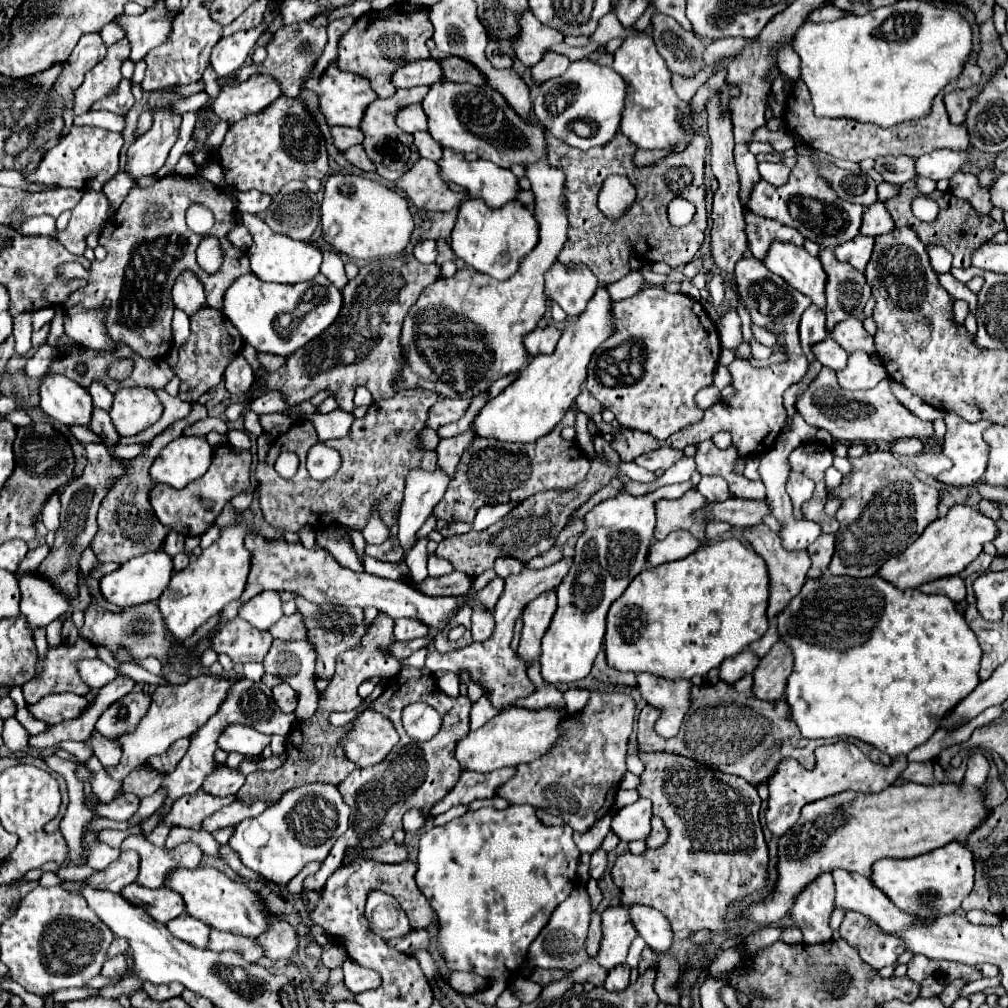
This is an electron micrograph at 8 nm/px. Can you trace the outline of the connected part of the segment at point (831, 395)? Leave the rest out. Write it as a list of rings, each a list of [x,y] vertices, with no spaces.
[[[821,368],[817,378],[807,386],[807,390],[797,398],[795,408],[811,426],[825,428],[835,440],[843,442],[891,442],[901,438],[931,438],[933,424],[911,414],[889,390],[889,380],[879,382],[875,388],[865,392],[849,392],[837,384],[835,370]]]

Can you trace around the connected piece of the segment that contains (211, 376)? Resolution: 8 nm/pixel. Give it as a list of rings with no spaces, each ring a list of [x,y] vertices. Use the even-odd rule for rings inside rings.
[[[203,306],[201,310],[191,314],[189,320],[191,320],[191,334],[187,342],[179,346],[179,360],[171,370],[181,380],[179,396],[185,400],[197,400],[201,394],[209,392],[221,382],[225,366],[239,354],[243,346],[243,338],[225,314],[209,306]],[[193,392],[195,392],[195,398],[191,396]]]

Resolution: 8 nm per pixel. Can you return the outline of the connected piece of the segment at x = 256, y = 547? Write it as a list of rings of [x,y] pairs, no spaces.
[[[255,531],[245,537],[244,544],[253,556],[253,570],[249,572],[249,580],[247,580],[247,586],[245,586],[241,598],[235,602],[229,602],[229,606],[225,606],[221,610],[219,624],[235,618],[239,614],[239,608],[247,600],[251,600],[253,596],[265,592],[265,590],[277,590],[277,592],[289,590],[289,592],[303,596],[309,602],[317,602],[317,604],[331,602],[331,604],[339,604],[339,606],[361,606],[361,608],[375,606],[377,610],[381,610],[383,614],[387,614],[391,618],[417,618],[417,620],[425,622],[431,630],[443,630],[449,624],[459,600],[463,600],[465,604],[475,604],[479,600],[485,606],[493,608],[503,590],[503,578],[497,576],[481,592],[477,592],[473,596],[431,598],[431,596],[425,596],[419,590],[415,590],[407,582],[387,580],[387,578],[379,578],[379,576],[373,576],[367,572],[357,574],[349,568],[343,568],[325,548],[319,548],[319,546],[305,548],[301,542],[291,544],[283,538],[267,538]]]

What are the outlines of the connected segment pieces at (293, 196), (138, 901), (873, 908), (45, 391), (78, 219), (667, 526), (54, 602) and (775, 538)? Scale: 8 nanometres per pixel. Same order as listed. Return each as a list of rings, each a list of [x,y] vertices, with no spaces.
[[[289,182],[273,196],[271,206],[263,212],[263,220],[273,232],[309,242],[321,220],[317,196],[305,182]]]
[[[129,884],[121,890],[121,896],[131,902],[133,906],[141,906],[149,912],[149,916],[161,924],[169,922],[169,918],[177,918],[185,910],[185,904],[181,902],[179,894],[173,894],[173,890],[165,888],[143,888],[137,884]]]
[[[833,870],[833,882],[835,882],[835,908],[843,908],[849,912],[859,912],[867,916],[871,922],[879,924],[885,932],[889,930],[901,930],[901,926],[913,926],[913,922],[931,922],[933,918],[909,918],[907,914],[901,914],[897,906],[893,906],[881,890],[875,890],[875,886],[861,874],[845,872],[845,870]]]
[[[47,374],[39,386],[41,408],[63,424],[89,424],[93,402],[89,392],[63,374]]]
[[[83,192],[81,202],[73,208],[73,216],[71,216],[71,222],[69,222],[67,230],[57,234],[61,244],[71,254],[81,256],[85,252],[85,248],[87,248],[85,246],[87,234],[101,232],[101,226],[109,218],[107,206],[109,206],[109,202],[105,202],[105,194],[103,192],[97,192],[97,194]]]
[[[695,488],[689,490],[685,496],[677,500],[659,500],[655,502],[657,510],[657,526],[655,526],[655,538],[663,540],[673,530],[689,530],[695,538],[705,538],[705,526],[707,520],[697,520],[693,514],[697,510],[703,510],[707,506],[707,498],[701,496]]]
[[[29,572],[19,580],[21,612],[27,616],[31,630],[45,628],[55,618],[71,612],[67,598],[39,572]]]
[[[757,524],[757,526],[747,526],[741,530],[743,538],[751,544],[751,548],[765,560],[767,564],[767,572],[769,572],[769,608],[767,608],[767,616],[775,618],[775,614],[781,612],[781,608],[785,608],[785,602],[789,602],[789,598],[797,596],[801,586],[807,580],[807,570],[811,566],[809,554],[807,550],[785,550],[781,544],[781,538],[777,532],[773,532],[769,526],[765,524]]]

